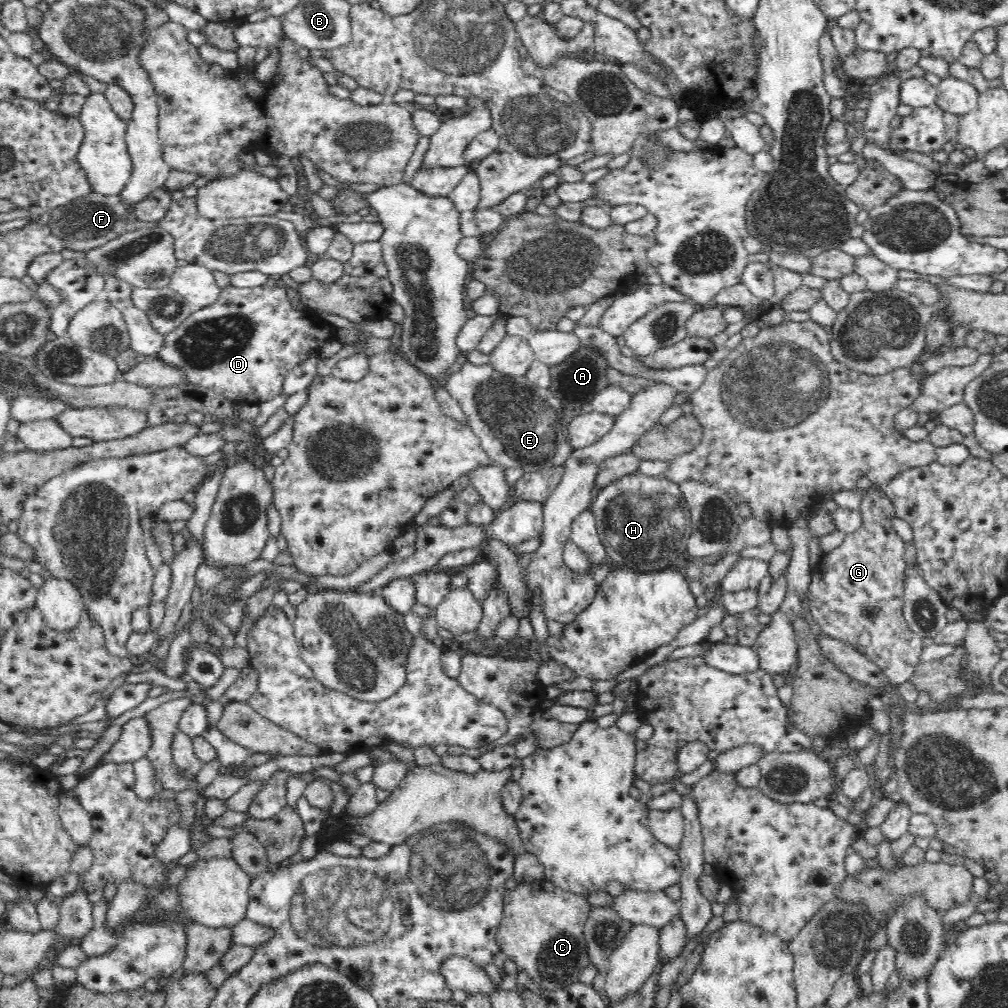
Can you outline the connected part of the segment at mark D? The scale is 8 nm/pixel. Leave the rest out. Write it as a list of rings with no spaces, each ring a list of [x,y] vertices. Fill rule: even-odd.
[[[282,283],[246,288],[230,285],[221,288],[215,304],[195,311],[178,328],[168,332],[157,358],[182,369],[190,384],[211,388],[236,404],[259,405],[282,395],[288,372],[308,357],[318,357],[320,348],[336,337],[336,331],[336,327],[316,313],[294,309]]]

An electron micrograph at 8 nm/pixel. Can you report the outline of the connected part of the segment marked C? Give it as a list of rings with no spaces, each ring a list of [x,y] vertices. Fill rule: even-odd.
[[[546,878],[520,883],[503,896],[503,918],[497,932],[499,950],[525,970],[534,984],[546,990],[566,989],[580,982],[580,974],[590,966],[583,934],[591,905],[584,896],[566,892]]]

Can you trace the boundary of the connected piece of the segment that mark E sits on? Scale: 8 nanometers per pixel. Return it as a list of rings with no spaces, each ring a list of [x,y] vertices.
[[[466,358],[462,360],[461,369],[455,373],[450,374],[444,386],[449,390],[452,398],[455,398],[462,407],[464,415],[466,415],[467,425],[478,435],[480,439],[481,448],[487,453],[487,456],[496,465],[500,465],[503,468],[521,468],[525,473],[532,471],[542,471],[547,466],[564,465],[567,458],[572,454],[571,444],[566,443],[567,431],[562,430],[562,402],[560,398],[556,398],[552,391],[536,386],[533,382],[530,382],[525,376],[510,377],[498,372],[490,363],[483,365],[474,365],[470,363]]]

